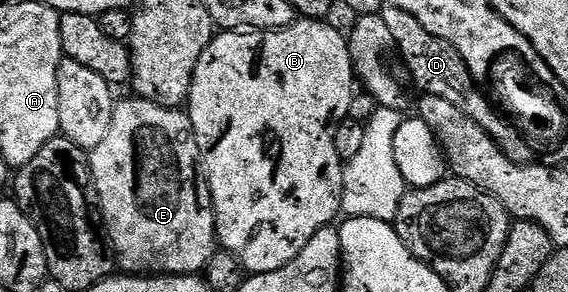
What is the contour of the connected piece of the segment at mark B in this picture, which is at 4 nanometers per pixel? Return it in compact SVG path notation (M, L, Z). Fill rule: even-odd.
M298 17L296 22L278 30L248 32L226 30L213 37L211 44L207 44L203 56L199 56L199 64L195 64L195 76L189 93L187 113L193 125L195 140L199 144L201 153L199 166L213 197L217 241L220 249L224 253L236 256L239 264L250 275L275 272L291 264L291 260L295 260L295 256L299 256L299 252L303 252L303 248L311 244L311 236L315 236L315 232L319 232L325 226L334 225L342 213L345 166L335 150L335 134L340 122L349 117L349 109L355 95L355 89L353 89L355 75L349 51L349 39L344 33L340 34L331 23L332 21L329 20Z

